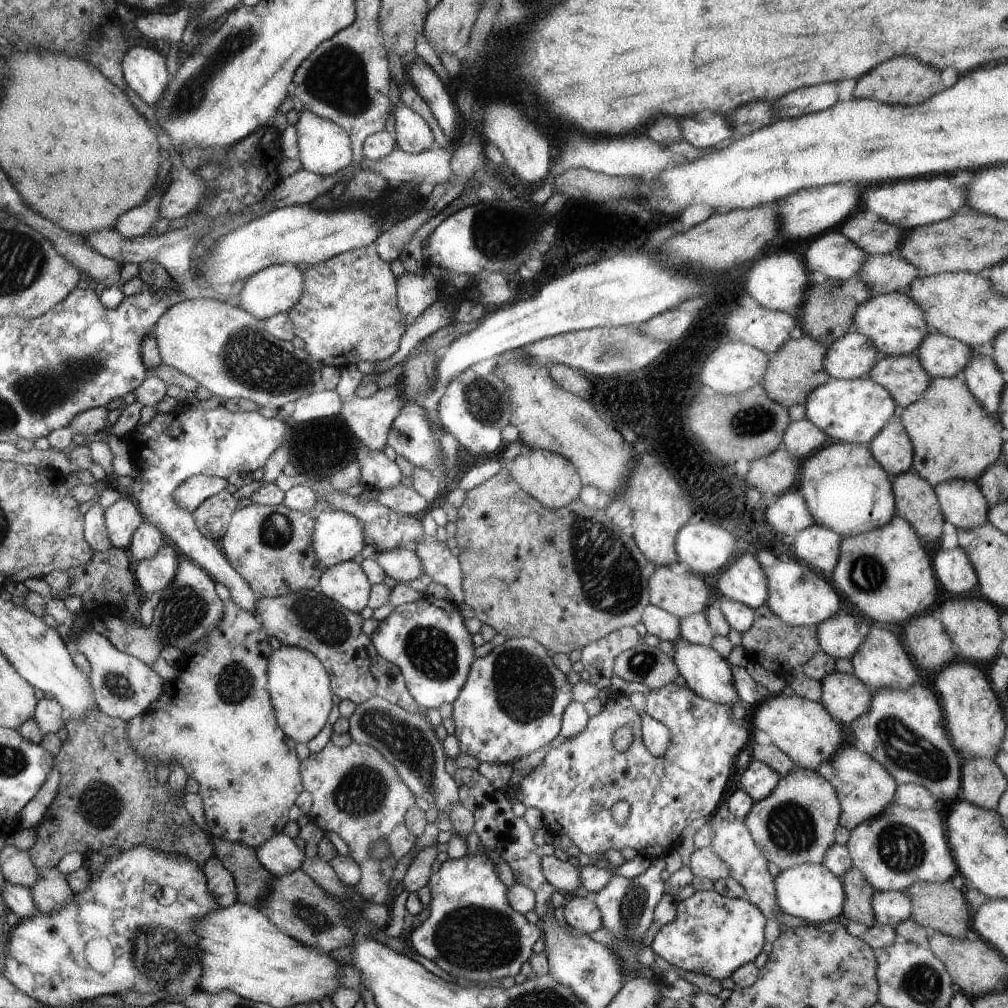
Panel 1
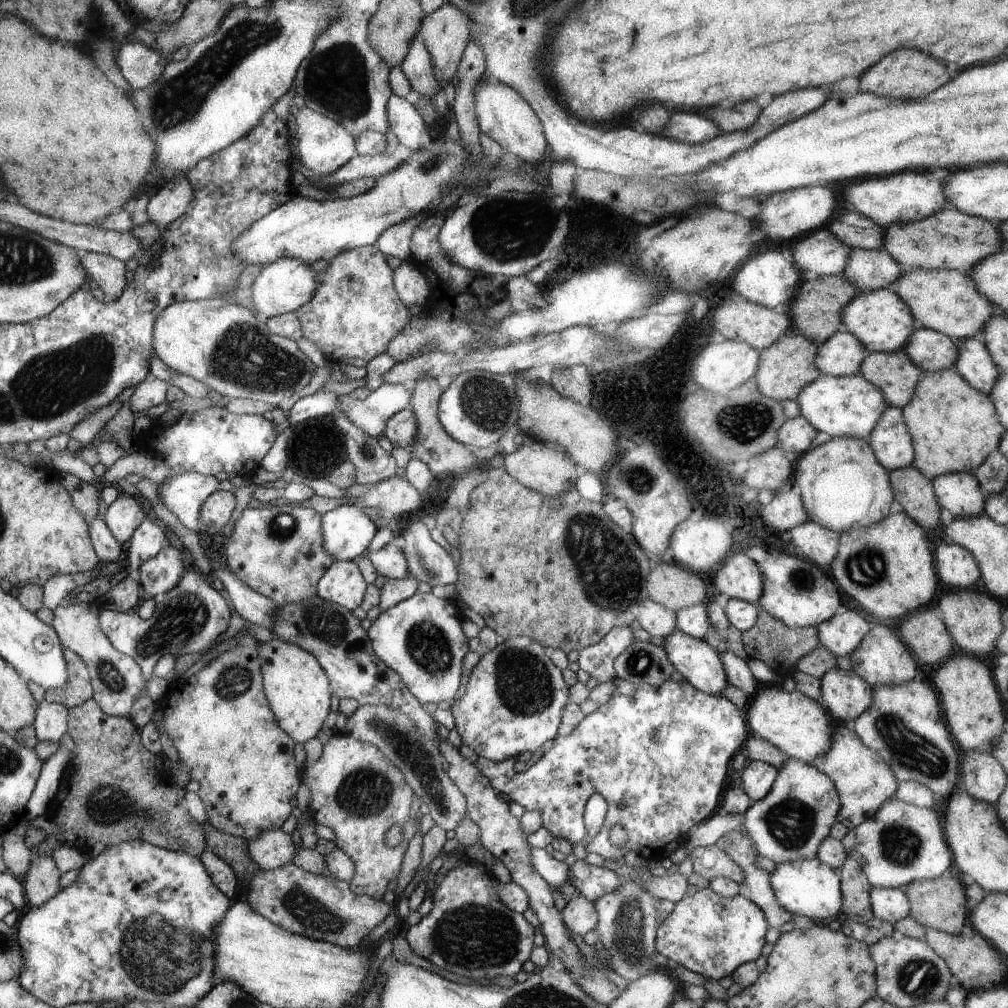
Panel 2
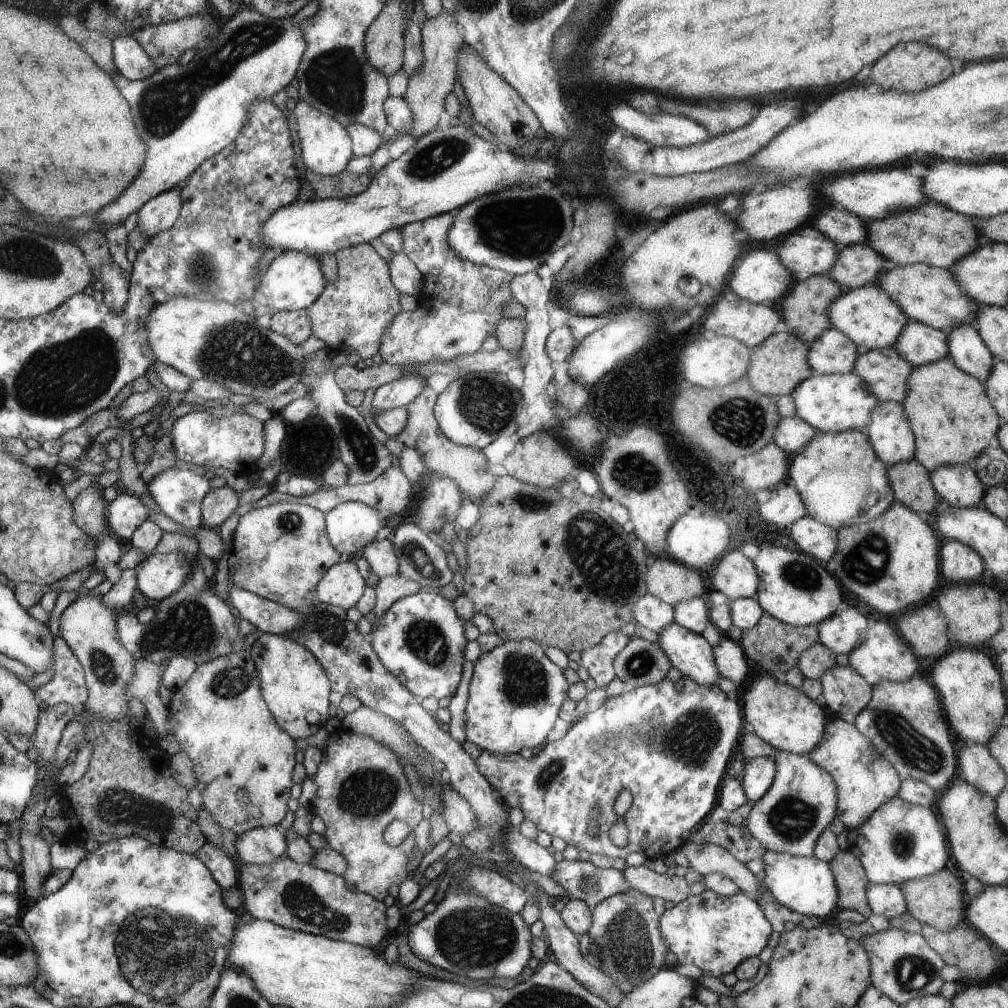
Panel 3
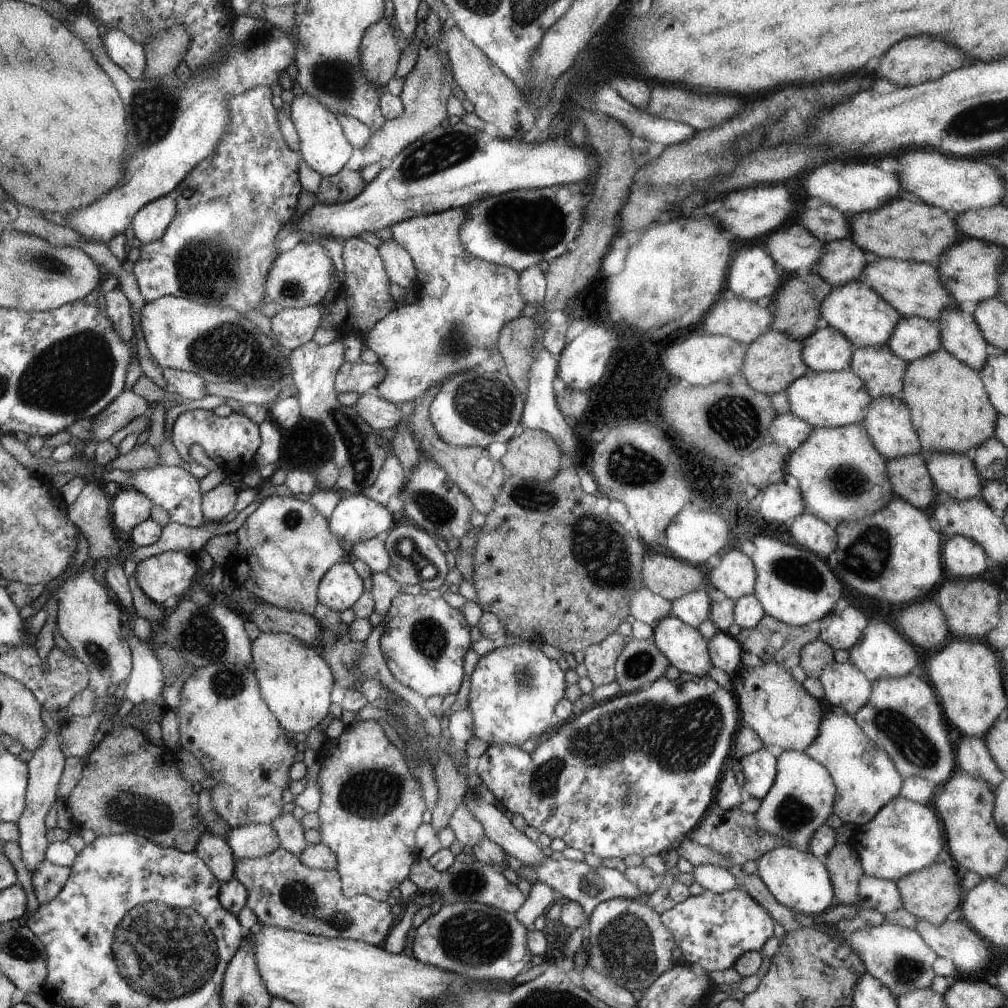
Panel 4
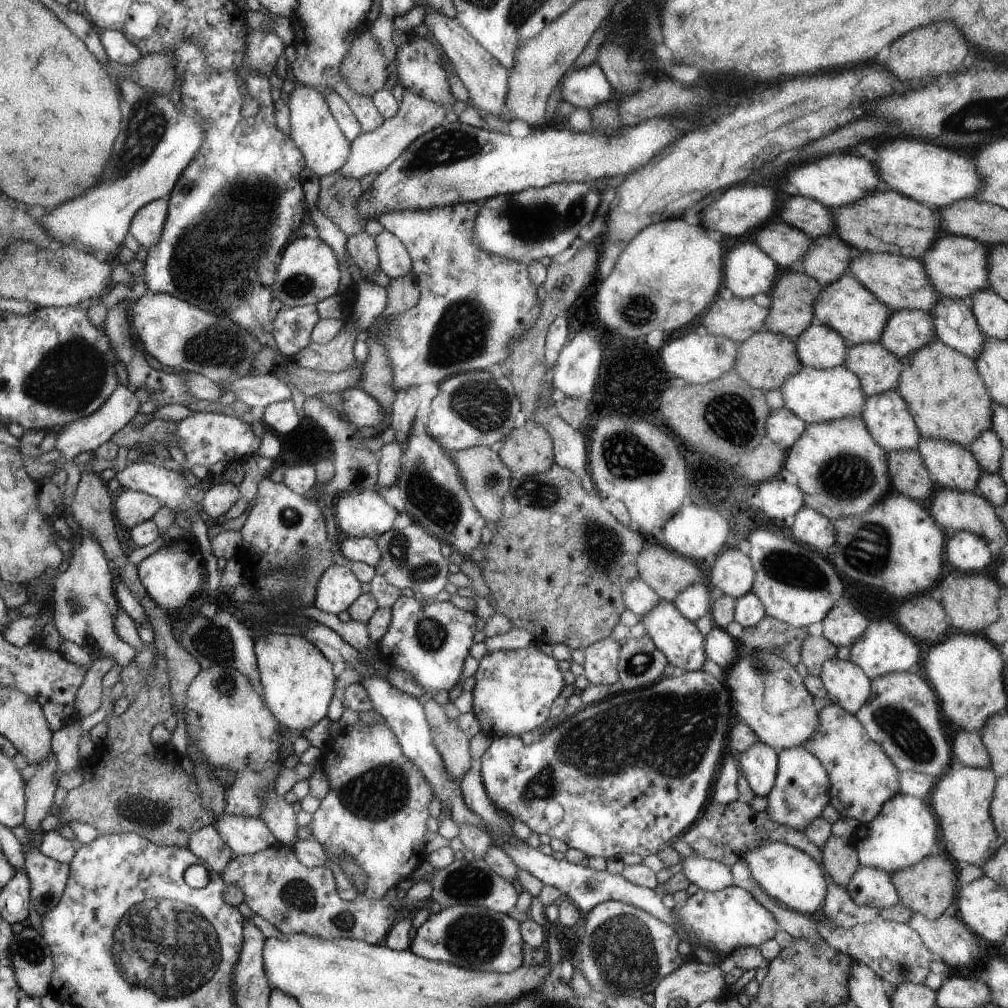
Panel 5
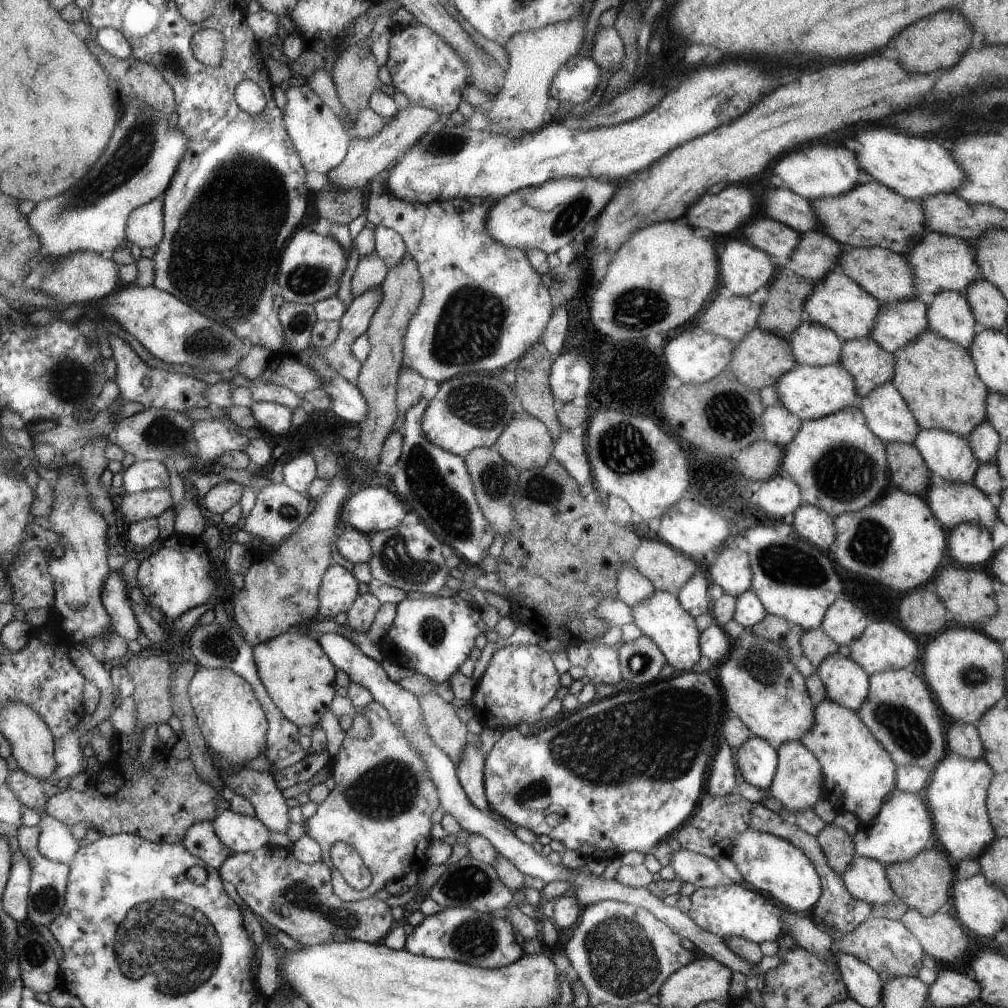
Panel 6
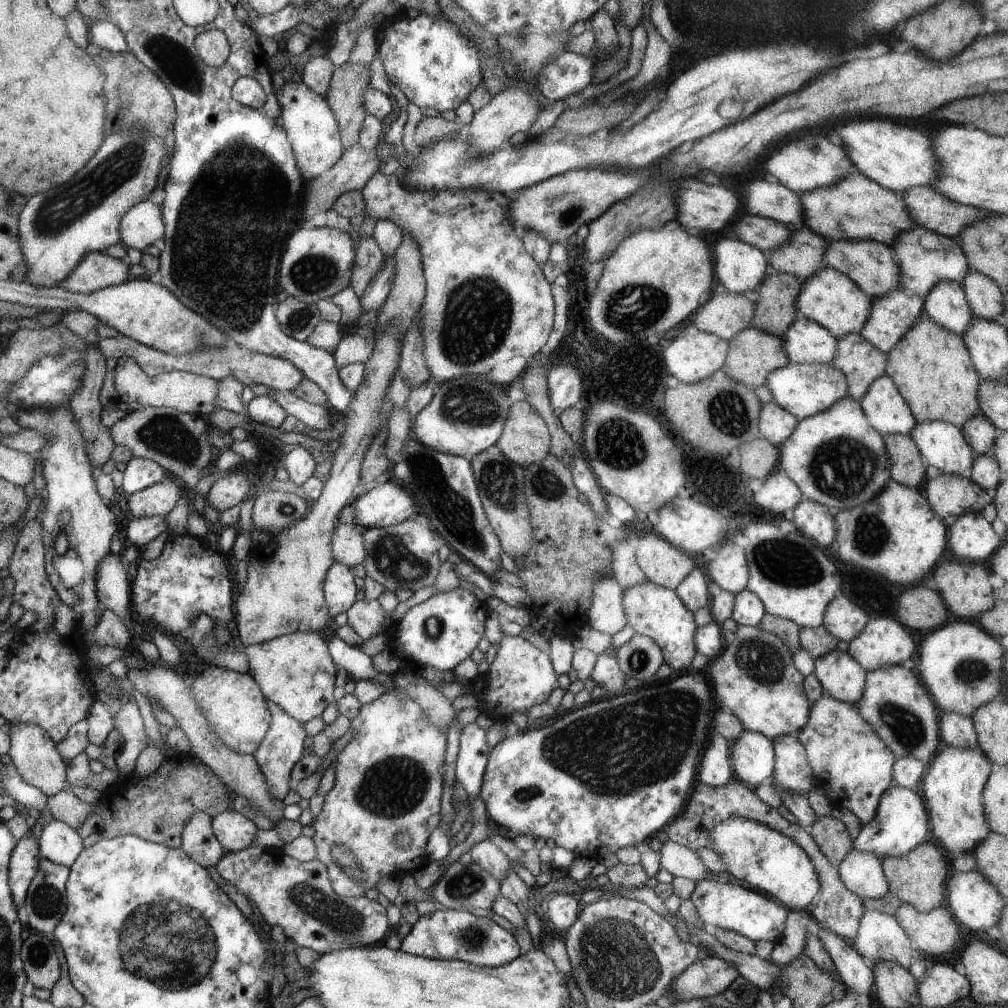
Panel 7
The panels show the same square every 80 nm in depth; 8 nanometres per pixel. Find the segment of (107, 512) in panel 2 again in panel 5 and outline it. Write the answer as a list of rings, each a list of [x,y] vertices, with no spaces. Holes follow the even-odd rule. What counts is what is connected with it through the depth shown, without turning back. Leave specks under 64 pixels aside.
[[[131,489],[120,493],[114,506],[116,508],[113,511],[118,524],[130,529],[151,520],[156,512],[163,507],[161,501],[156,497]]]

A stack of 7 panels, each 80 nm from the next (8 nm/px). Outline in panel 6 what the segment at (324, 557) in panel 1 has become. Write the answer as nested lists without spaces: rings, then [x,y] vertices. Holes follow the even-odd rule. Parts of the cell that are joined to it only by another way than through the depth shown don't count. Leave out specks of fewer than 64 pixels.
[[[369,487],[356,492],[342,504],[339,522],[342,529],[354,528],[366,536],[401,525],[409,511],[396,493],[384,487]]]

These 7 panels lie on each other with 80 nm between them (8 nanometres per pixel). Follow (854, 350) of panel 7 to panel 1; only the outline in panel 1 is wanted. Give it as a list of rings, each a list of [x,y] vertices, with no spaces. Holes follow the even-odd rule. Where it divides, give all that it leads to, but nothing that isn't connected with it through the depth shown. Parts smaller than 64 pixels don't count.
[[[916,353],[908,356],[880,356],[878,364],[870,368],[868,378],[892,394],[898,412],[920,400],[934,380],[922,368]]]

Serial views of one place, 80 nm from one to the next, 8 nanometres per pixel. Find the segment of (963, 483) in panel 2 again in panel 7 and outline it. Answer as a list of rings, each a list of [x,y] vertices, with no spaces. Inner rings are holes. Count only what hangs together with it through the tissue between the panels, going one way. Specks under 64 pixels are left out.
[[[918,422],[909,436],[918,448],[925,467],[934,466],[942,474],[970,479],[975,453],[959,428],[946,422]]]

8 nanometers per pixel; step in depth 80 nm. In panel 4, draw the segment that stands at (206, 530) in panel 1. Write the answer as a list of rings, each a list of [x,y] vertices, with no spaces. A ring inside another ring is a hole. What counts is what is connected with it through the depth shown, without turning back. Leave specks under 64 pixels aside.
[[[230,481],[218,484],[216,488],[202,496],[201,508],[205,521],[225,522],[234,515],[239,496],[239,487]]]

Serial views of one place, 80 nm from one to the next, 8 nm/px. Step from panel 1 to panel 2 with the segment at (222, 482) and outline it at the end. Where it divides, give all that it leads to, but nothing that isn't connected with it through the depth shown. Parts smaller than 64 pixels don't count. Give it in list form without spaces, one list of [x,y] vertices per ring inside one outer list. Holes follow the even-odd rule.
[[[186,472],[166,482],[160,490],[159,498],[180,523],[199,532],[201,505],[218,491],[219,484],[220,480],[214,476]]]

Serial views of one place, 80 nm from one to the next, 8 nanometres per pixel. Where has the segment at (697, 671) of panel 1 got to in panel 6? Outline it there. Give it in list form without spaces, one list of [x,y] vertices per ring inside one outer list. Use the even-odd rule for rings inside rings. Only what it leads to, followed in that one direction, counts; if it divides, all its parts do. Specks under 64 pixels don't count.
[[[656,591],[650,600],[640,602],[631,610],[634,616],[633,623],[642,631],[642,635],[648,636],[658,646],[669,666],[676,668],[679,673],[693,671],[703,656],[699,642],[701,633],[696,627],[695,618],[680,606],[676,595]]]

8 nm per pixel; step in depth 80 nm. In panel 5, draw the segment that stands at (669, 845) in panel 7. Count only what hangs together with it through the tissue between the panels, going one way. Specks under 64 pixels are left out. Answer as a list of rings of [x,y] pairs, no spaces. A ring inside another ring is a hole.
[[[703,857],[681,858],[684,877],[700,890],[708,892],[722,891],[734,886],[731,868],[720,862]]]

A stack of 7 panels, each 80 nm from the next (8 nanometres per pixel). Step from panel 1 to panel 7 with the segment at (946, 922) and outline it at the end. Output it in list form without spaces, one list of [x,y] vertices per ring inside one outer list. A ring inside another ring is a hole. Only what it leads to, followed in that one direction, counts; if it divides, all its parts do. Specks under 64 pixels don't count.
[[[934,841],[921,844],[904,856],[883,858],[881,864],[888,881],[889,891],[902,900],[902,903],[910,904],[917,908],[918,912],[930,912],[934,908],[945,905],[948,866]]]

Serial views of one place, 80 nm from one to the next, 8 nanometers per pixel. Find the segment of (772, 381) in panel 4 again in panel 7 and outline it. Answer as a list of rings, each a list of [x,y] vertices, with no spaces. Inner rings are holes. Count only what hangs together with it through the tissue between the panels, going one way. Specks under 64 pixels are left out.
[[[753,327],[746,328],[729,342],[730,348],[728,348],[728,356],[722,370],[730,376],[731,380],[745,386],[754,389],[767,386],[768,376],[774,370],[784,368],[784,366],[790,364],[790,358],[788,358],[788,354],[784,350],[782,338],[773,336],[768,332],[763,332]]]

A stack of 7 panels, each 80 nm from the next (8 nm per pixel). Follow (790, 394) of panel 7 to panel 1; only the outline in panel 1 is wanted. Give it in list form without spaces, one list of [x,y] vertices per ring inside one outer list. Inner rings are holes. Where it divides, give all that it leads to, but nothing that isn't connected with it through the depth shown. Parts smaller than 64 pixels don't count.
[[[831,377],[826,384],[810,392],[806,404],[806,419],[835,442],[868,446],[886,424],[900,415],[892,394],[874,383],[870,378],[836,379]]]

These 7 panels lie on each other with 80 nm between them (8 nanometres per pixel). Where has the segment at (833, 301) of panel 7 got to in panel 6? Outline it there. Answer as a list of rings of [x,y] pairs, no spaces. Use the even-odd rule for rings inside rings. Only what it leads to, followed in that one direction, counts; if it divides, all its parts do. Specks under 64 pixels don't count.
[[[834,270],[816,284],[812,296],[804,304],[804,313],[809,322],[830,328],[843,342],[848,342],[848,339],[858,340],[870,336],[870,332],[876,326],[880,308],[882,303],[869,296],[862,286],[850,279],[850,276]]]

